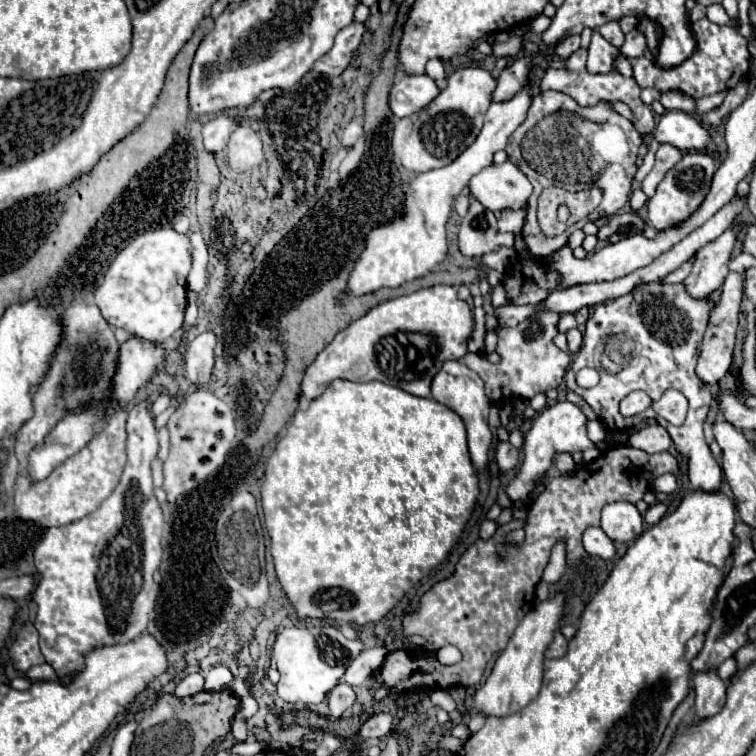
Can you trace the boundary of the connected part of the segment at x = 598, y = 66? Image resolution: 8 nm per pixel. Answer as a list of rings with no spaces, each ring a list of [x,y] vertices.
[[[594,31],[592,43],[588,47],[588,65],[586,67],[590,73],[612,73],[612,71],[616,71],[614,59],[620,53],[622,51],[618,47],[610,45],[598,31]]]

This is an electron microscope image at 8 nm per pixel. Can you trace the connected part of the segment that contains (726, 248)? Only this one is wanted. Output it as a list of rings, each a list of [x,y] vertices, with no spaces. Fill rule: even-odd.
[[[728,229],[724,235],[706,243],[694,257],[690,275],[682,281],[686,293],[692,299],[708,299],[716,289],[722,287],[728,275],[728,261],[734,251],[738,229]]]

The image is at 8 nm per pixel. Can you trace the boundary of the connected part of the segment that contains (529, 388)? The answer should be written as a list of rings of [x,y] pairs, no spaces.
[[[536,313],[532,319],[524,321],[520,328],[504,328],[496,331],[498,333],[498,347],[496,351],[500,353],[502,361],[492,364],[485,355],[468,352],[463,362],[465,365],[480,375],[486,383],[486,395],[490,401],[490,427],[498,429],[500,427],[500,403],[508,397],[524,397],[532,399],[536,393],[544,393],[550,387],[558,387],[564,379],[564,373],[570,365],[570,355],[560,351],[552,339],[556,337],[556,323],[560,315],[556,313]]]

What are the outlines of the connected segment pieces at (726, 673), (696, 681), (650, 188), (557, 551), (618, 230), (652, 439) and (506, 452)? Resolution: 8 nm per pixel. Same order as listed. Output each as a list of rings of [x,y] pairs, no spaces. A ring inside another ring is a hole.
[[[731,657],[730,659],[727,659],[726,661],[724,661],[724,663],[722,663],[722,665],[720,665],[720,667],[718,667],[717,669],[718,675],[724,681],[729,680],[734,675],[736,670],[737,670],[737,666],[736,666],[736,660],[734,657]]]
[[[716,669],[706,673],[694,673],[692,687],[696,691],[694,711],[698,721],[720,713],[720,709],[726,703],[726,683],[716,675]]]
[[[662,143],[660,149],[656,151],[656,165],[654,169],[646,175],[646,179],[640,183],[640,189],[646,193],[646,197],[652,197],[656,193],[656,185],[662,181],[662,177],[680,161],[682,151]]]
[[[560,541],[552,549],[552,557],[550,557],[548,567],[544,569],[544,577],[542,579],[546,583],[558,583],[560,577],[564,575],[564,571],[566,571],[566,553],[564,553],[564,541]]]
[[[622,213],[610,217],[600,229],[598,229],[598,239],[600,241],[620,241],[626,239],[634,233],[640,233],[644,227],[644,221],[640,219],[638,213]]]
[[[652,423],[634,431],[628,439],[628,445],[648,451],[648,453],[660,453],[672,445],[672,439],[664,427],[660,427],[658,423]]]
[[[508,441],[500,443],[498,451],[496,451],[496,463],[498,463],[500,471],[510,471],[520,463],[520,451],[514,449]]]

